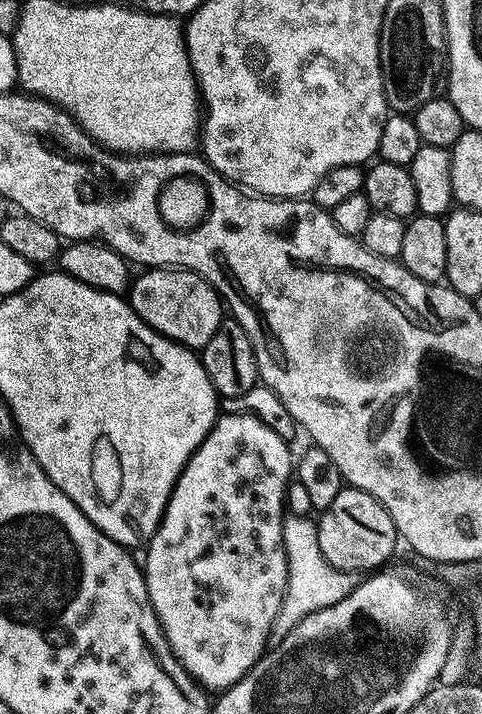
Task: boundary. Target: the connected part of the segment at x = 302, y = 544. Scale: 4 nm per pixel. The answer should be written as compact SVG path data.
M285 515L284 518L284 553L288 563L288 581L284 591L284 601L272 623L268 635L268 644L275 646L310 614L318 610L326 610L326 606L334 606L346 598L354 587L354 576L350 572L341 572L339 568L326 562L322 554L322 546L318 542L317 525L311 524L305 516Z

